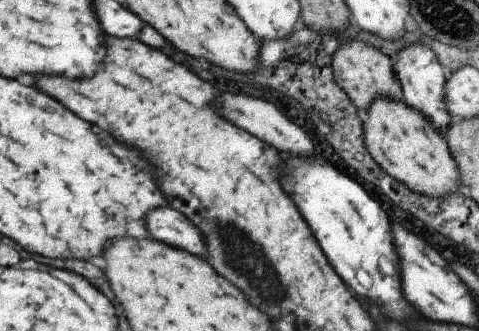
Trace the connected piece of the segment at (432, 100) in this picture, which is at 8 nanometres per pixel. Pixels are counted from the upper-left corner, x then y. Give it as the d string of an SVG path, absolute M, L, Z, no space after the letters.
M403 41L398 61L393 65L396 77L402 86L404 94L402 101L424 115L434 129L445 135L453 120L446 107L446 79L435 53L423 43L409 45Z

